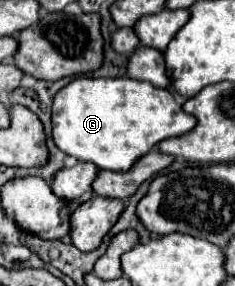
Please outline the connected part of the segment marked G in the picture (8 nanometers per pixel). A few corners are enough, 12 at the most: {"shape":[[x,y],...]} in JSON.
{"shape":[[74,78],[52,138],[68,156],[128,170],[196,126],[150,82]]}

